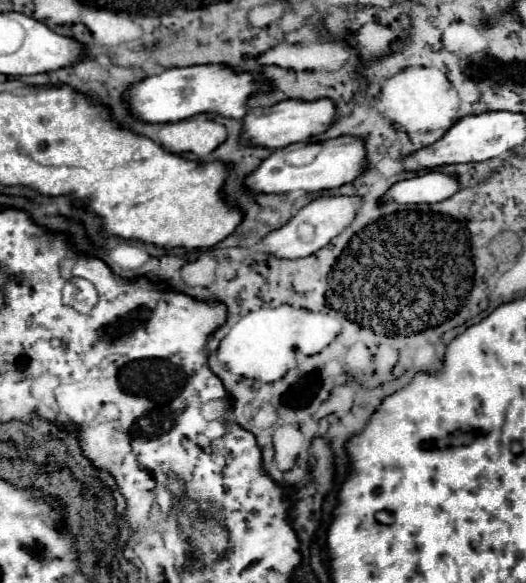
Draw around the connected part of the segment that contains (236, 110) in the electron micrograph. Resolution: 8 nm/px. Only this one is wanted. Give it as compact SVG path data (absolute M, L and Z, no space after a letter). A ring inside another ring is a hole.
M194 65L182 69L168 69L160 75L146 77L144 81L132 85L126 97L136 117L148 123L182 121L198 113L216 113L230 119L242 119L242 115L246 115L248 111L246 99L250 99L250 91L254 91L258 83L262 83L258 75L246 75L246 71L238 75L238 71L232 67Z

